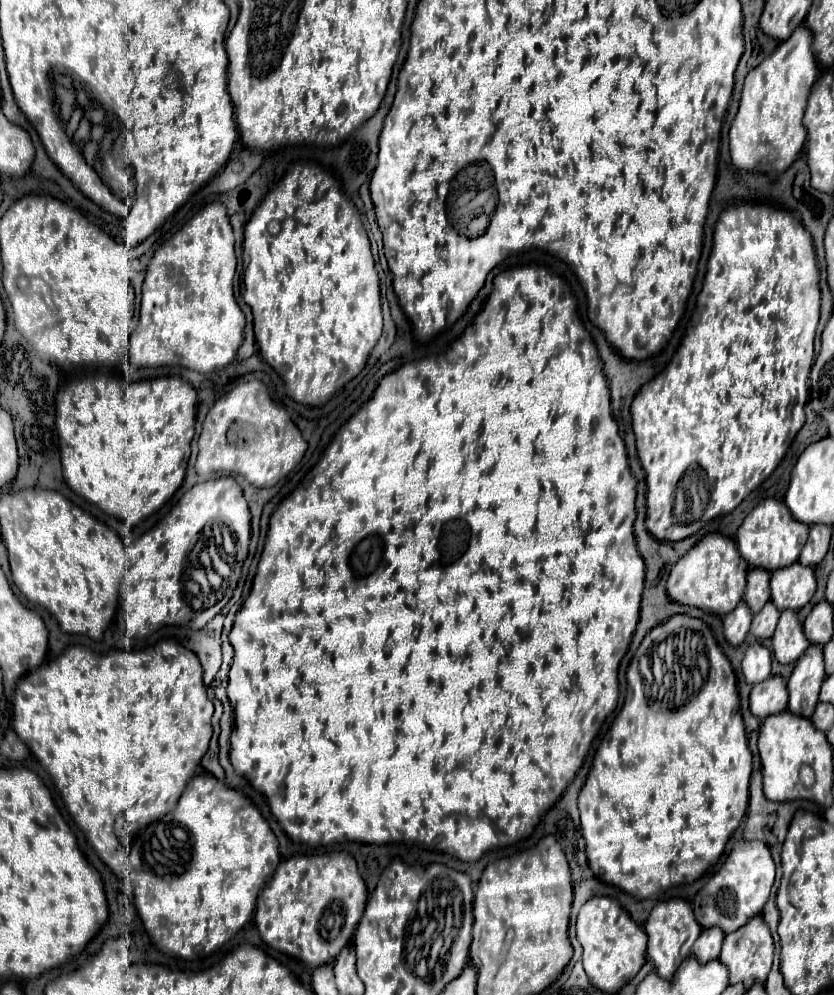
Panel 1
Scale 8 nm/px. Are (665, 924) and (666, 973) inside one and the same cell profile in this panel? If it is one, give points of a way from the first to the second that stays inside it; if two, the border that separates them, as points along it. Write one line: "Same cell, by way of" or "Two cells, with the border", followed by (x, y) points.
Same cell, by way of (670, 960)

